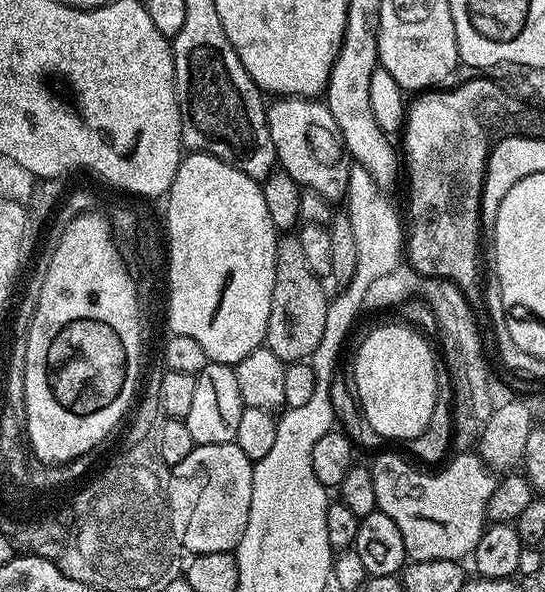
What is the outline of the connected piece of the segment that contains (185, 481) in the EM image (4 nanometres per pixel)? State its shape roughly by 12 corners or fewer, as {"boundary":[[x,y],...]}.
{"boundary":[[236,443],[197,445],[170,468],[175,540],[234,552],[255,463]]}

